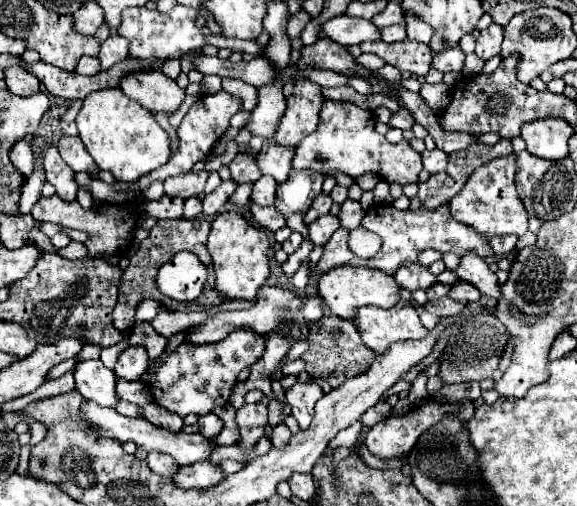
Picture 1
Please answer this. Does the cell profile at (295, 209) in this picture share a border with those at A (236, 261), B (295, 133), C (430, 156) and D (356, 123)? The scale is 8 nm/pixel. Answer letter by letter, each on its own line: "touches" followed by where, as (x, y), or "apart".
A: apart
B: apart
C: apart
D: touches (310, 169)

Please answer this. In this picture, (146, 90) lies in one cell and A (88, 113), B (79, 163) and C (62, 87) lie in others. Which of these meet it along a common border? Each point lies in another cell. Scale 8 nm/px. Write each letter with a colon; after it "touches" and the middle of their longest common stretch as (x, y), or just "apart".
A: touches (135, 100)
B: apart
C: touches (136, 69)

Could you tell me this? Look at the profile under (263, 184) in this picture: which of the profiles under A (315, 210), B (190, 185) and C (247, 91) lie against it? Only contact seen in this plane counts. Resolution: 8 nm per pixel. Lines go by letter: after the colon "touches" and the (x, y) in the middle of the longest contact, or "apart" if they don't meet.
A: apart
B: apart
C: apart

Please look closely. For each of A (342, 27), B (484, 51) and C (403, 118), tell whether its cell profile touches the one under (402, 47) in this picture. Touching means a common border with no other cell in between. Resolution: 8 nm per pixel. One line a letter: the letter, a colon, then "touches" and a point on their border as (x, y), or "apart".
A: touches (369, 40)
B: apart
C: apart

